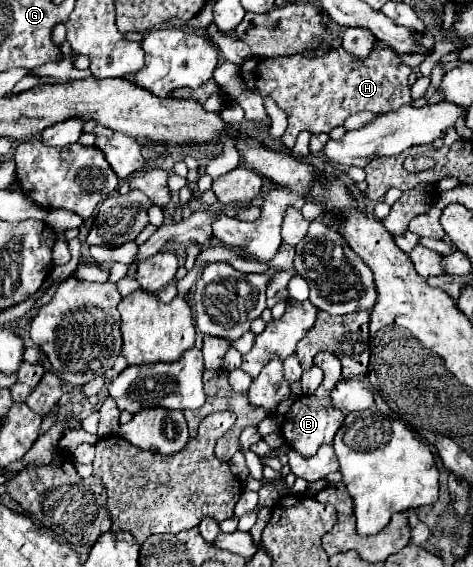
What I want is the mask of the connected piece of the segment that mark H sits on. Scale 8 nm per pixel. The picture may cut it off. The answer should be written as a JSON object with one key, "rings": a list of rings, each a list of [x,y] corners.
{"rings":[[[376,40],[372,52],[364,60],[358,60],[344,48],[334,48],[322,58],[248,58],[240,66],[238,76],[242,78],[248,92],[262,98],[272,98],[278,108],[286,112],[288,128],[281,141],[290,150],[302,130],[308,130],[312,134],[330,132],[332,128],[342,126],[344,120],[354,112],[368,110],[382,114],[404,104],[412,104],[408,86],[410,72],[410,66],[406,66],[392,48]]]}

